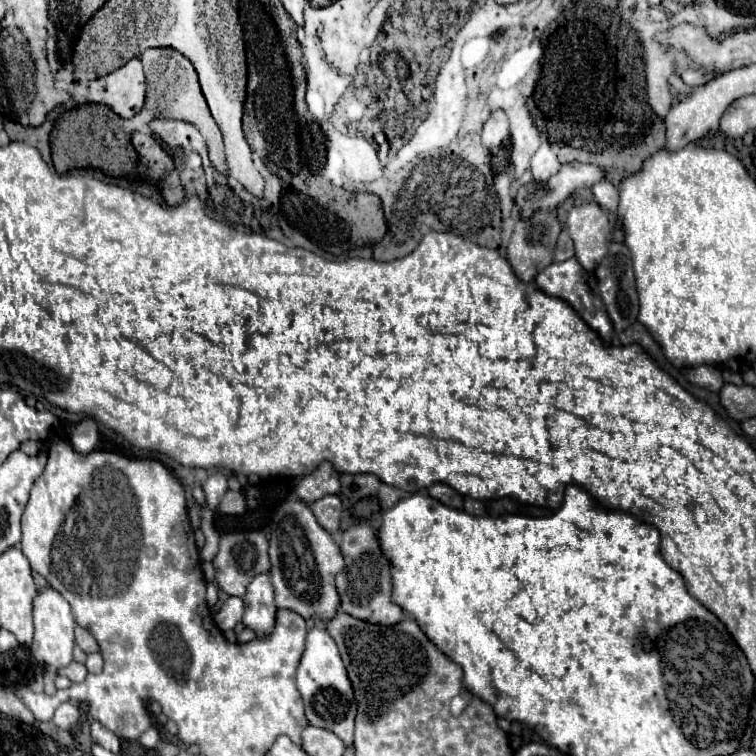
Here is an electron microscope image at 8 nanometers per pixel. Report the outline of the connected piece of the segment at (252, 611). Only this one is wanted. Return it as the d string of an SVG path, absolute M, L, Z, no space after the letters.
M267 573L257 575L249 587L247 595L243 597L245 601L245 615L243 615L243 625L253 629L257 637L271 635L275 627L275 601L273 601L273 585Z

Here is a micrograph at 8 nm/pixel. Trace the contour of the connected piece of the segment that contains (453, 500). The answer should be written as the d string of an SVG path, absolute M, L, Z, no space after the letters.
M435 483L435 485L431 485L431 487L429 487L429 495L435 497L437 501L445 503L445 505L455 507L455 509L461 509L461 507L463 507L463 497L461 497L455 489L451 489L449 485L445 485L445 483Z

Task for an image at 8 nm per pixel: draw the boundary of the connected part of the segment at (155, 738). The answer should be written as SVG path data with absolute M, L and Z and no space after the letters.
M149 727L141 737L139 737L139 743L147 749L153 749L157 743L159 743L159 733L155 727Z

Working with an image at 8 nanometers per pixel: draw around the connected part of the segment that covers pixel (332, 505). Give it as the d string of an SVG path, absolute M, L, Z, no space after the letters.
M325 495L323 499L311 503L311 511L315 513L319 525L329 533L339 531L339 517L341 517L341 499L337 495Z

